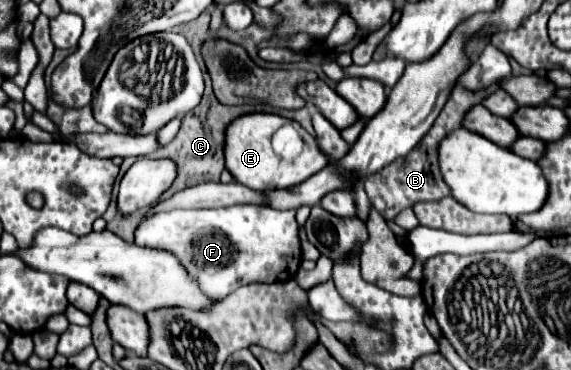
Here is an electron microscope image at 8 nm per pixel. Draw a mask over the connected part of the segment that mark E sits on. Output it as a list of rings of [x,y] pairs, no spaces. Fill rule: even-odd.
[[[255,113],[255,115],[243,115],[227,127],[225,165],[227,171],[231,171],[231,175],[235,177],[235,181],[243,183],[245,187],[251,187],[255,191],[271,191],[271,189],[289,189],[303,183],[317,171],[327,167],[329,159],[327,153],[321,151],[317,139],[311,137],[299,123],[279,115]]]

